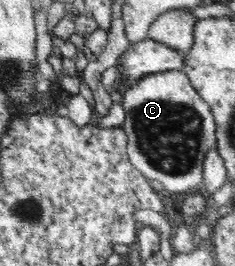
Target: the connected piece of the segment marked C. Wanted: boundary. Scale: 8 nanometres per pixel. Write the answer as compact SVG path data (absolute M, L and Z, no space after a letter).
M165 70L135 80L121 102L127 117L122 125L128 139L127 155L135 169L147 179L161 183L169 192L203 188L205 156L216 144L217 124L212 111L194 89L183 70Z

